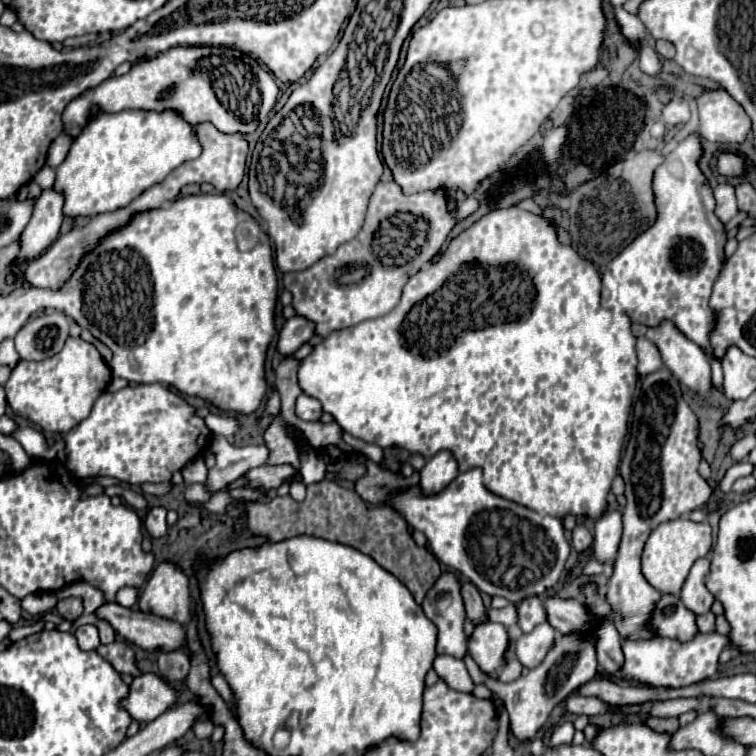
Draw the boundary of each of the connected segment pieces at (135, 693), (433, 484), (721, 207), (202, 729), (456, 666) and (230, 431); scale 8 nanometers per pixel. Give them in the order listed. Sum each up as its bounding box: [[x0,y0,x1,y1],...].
[[120,672,176,722],[420,450,458,494],[714,184,738,222],[192,720,214,740],[434,656,474,692],[204,414,238,436]]

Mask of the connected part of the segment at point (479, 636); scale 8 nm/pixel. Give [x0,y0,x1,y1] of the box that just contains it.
[468,622,510,674]

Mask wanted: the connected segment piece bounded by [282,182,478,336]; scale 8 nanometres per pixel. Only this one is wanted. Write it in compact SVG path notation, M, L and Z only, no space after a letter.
M378 182L368 204L366 222L354 240L306 270L284 274L284 288L294 296L296 314L316 322L316 334L320 336L388 314L400 302L408 278L430 262L452 228L476 210L478 200L472 196L460 204L460 210L450 212L444 190L404 194L396 182Z

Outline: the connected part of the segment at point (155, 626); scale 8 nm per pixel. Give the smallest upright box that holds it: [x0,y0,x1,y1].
[96,602,186,652]

